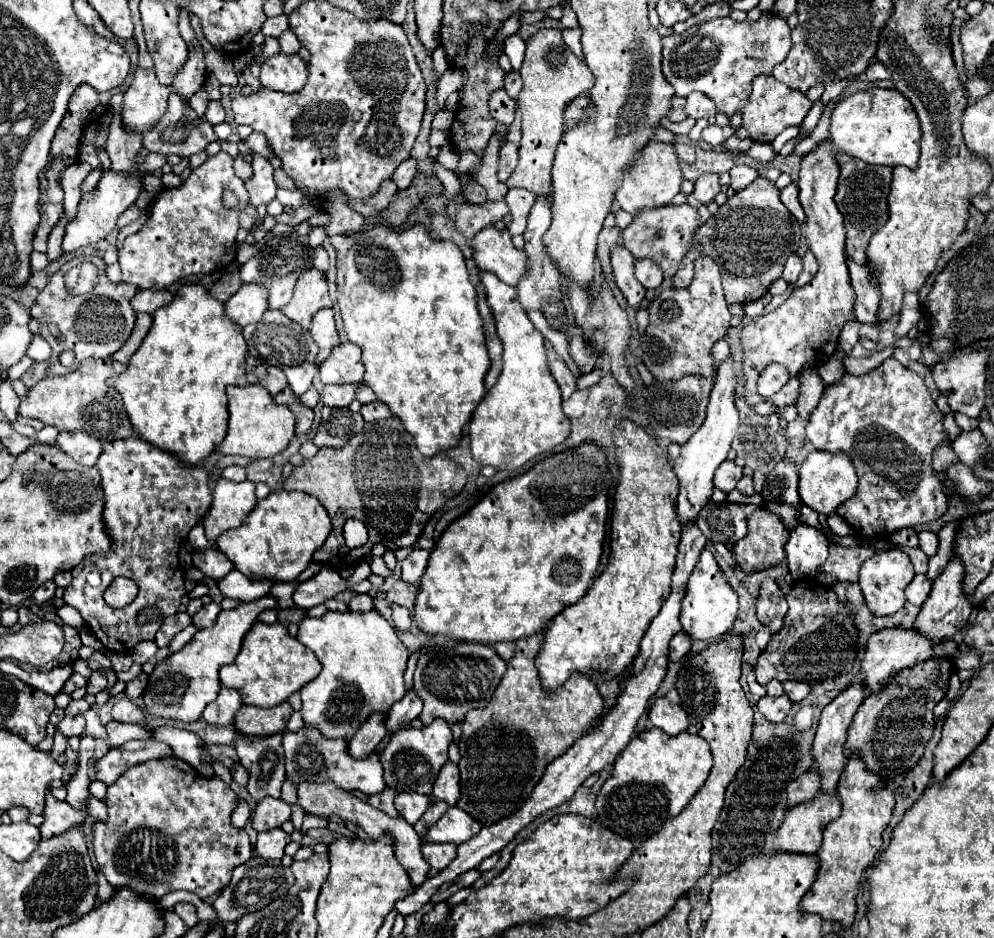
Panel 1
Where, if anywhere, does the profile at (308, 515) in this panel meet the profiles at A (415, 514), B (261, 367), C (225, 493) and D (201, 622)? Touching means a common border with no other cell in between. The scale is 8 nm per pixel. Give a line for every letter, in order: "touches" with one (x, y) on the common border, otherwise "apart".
A: touches (321, 505)
B: apart
C: touches (238, 525)
D: apart

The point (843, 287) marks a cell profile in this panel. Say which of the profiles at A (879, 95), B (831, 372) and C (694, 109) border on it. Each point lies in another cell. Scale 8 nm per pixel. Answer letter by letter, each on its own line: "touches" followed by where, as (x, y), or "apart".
A: touches (832, 145)
B: touches (823, 362)
C: apart

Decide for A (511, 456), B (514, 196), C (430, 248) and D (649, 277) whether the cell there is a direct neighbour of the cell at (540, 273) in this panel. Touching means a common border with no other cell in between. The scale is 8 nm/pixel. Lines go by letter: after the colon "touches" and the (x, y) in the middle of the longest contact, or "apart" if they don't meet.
A: touches (518, 298)
B: touches (528, 215)
C: apart
D: apart

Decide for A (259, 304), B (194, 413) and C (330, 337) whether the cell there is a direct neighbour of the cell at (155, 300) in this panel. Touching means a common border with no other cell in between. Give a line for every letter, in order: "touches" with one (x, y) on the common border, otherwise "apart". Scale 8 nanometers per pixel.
A: apart
B: touches (163, 306)
C: apart

